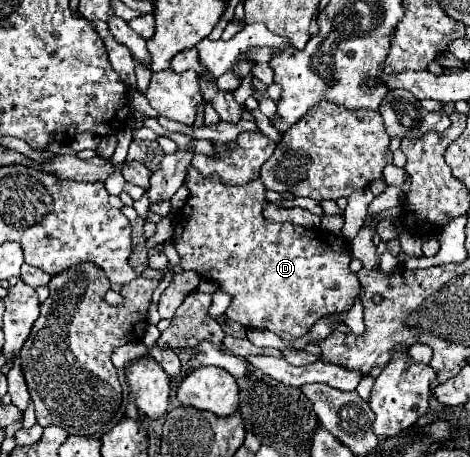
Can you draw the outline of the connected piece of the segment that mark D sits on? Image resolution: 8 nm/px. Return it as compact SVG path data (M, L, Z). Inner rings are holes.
M187 167L187 173L185 173L185 187L189 189L189 197L183 205L183 209L179 211L179 217L175 219L175 233L173 233L173 245L181 257L181 267L183 269L191 269L191 271L197 271L203 279L209 279L213 281L221 291L227 291L233 295L233 303L229 305L227 309L227 317L231 321L237 321L241 323L243 327L247 329L253 329L253 327L259 327L259 329L267 329L275 335L279 335L283 341L295 341L299 337L303 337L313 325L317 319L325 317L325 315L331 315L331 313L345 313L353 307L357 295L359 295L359 281L357 281L357 275L349 271L349 263L351 263L351 255L349 255L349 247L347 247L347 241L333 233L325 233L321 229L305 229L301 225L293 225L293 223L269 223L265 217L263 217L263 209L265 205L269 203L267 197L265 197L265 191L267 187L263 185L261 179L255 179L247 185L241 185L241 187L233 187L233 185L219 185L219 181L215 181L215 177L203 177L195 167Z

